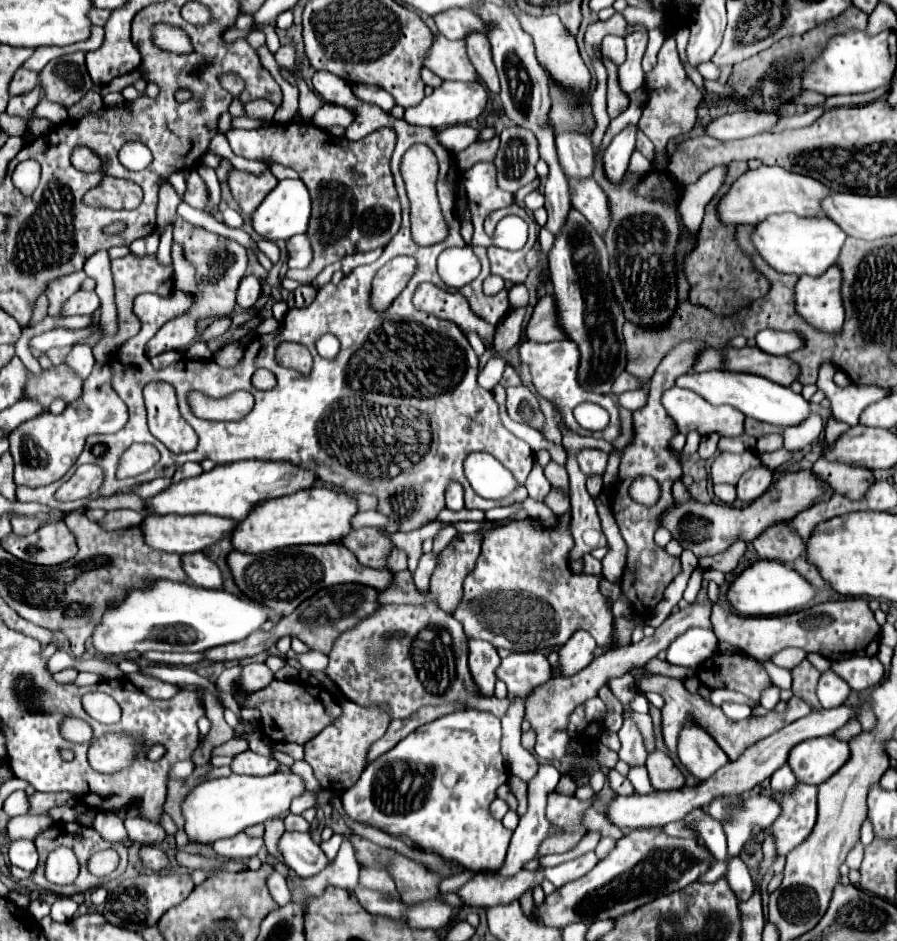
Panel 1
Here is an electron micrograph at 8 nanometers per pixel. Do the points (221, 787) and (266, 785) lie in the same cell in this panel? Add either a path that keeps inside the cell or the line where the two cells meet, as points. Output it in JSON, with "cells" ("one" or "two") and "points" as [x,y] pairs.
{"cells":"one","points":[[244,791]]}

